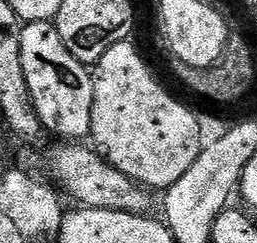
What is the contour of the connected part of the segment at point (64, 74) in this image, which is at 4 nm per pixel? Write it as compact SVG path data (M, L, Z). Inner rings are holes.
M28 22L20 32L20 64L24 68L24 80L28 80L28 92L32 104L36 108L43 131L55 134L58 140L86 140L90 138L92 128L92 104L94 103L94 75L87 63L76 60L68 48L64 48L64 40L60 40L60 32L54 22Z

